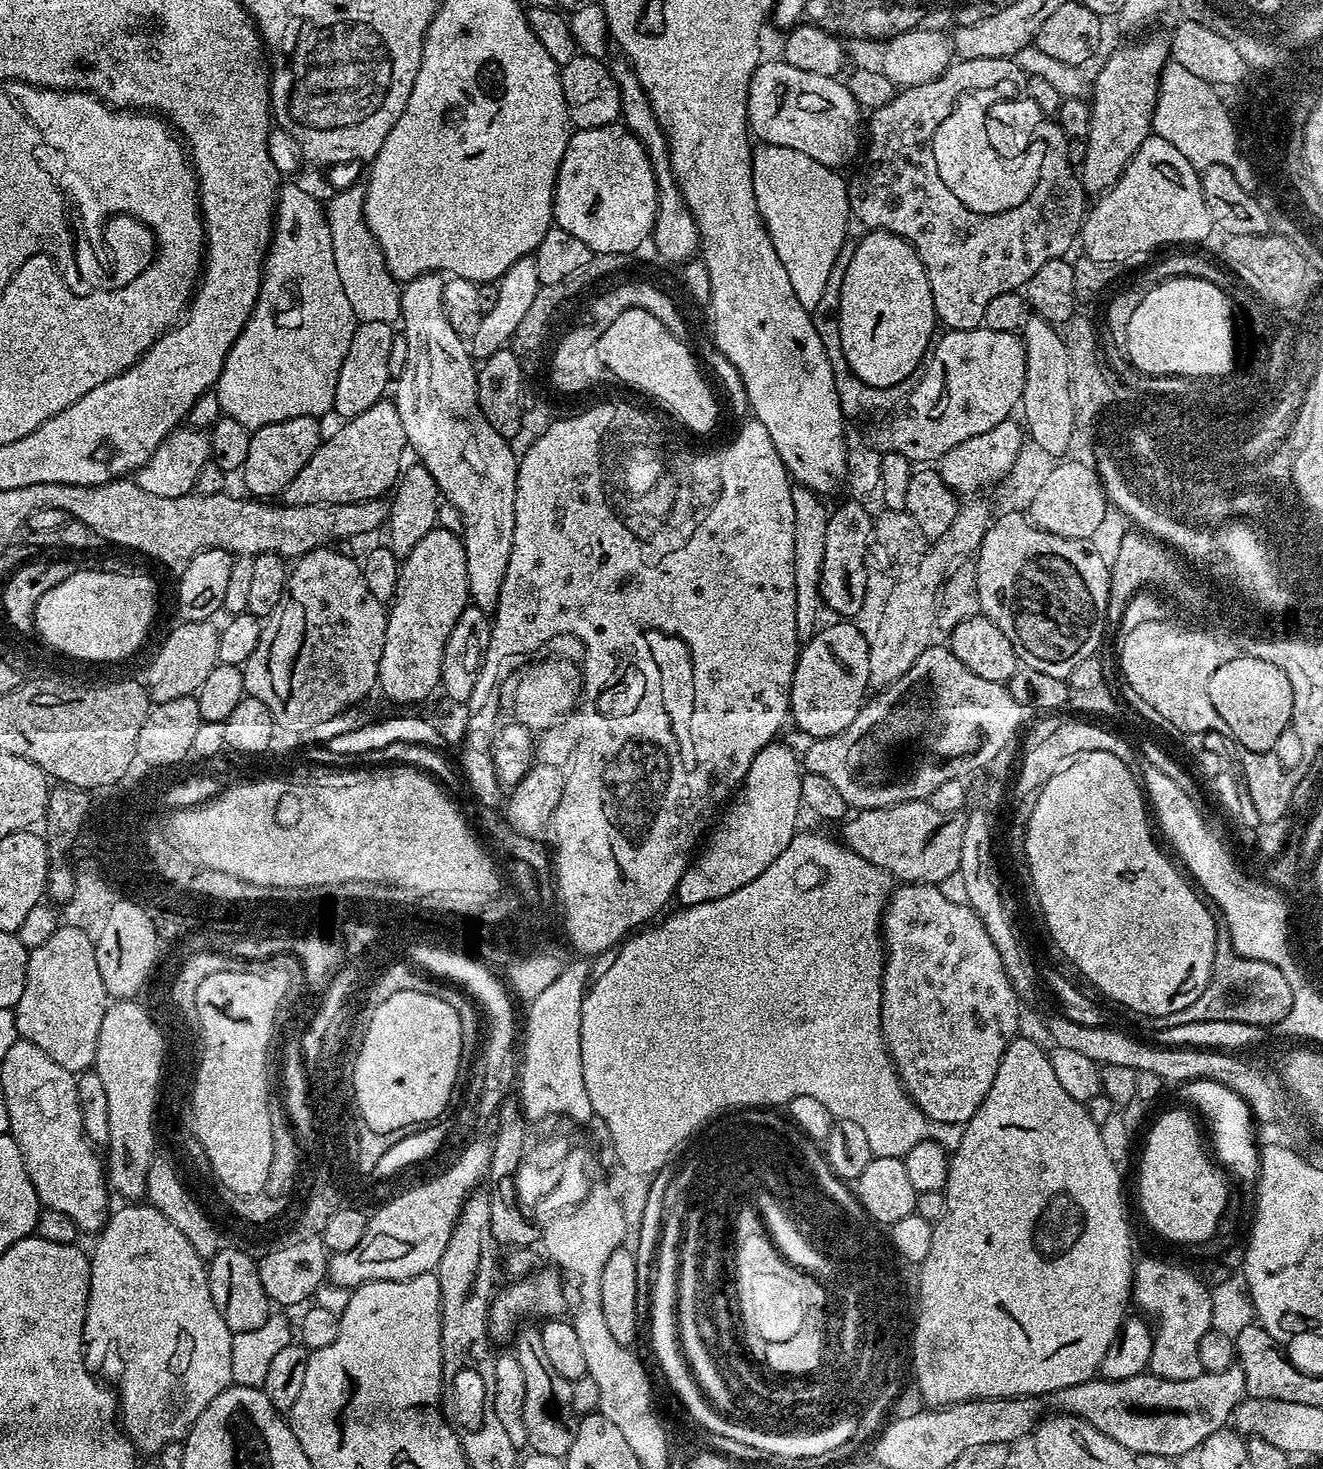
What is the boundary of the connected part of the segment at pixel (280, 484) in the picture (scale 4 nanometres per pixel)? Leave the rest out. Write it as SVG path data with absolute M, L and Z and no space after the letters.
M299 416L263 424L250 435L250 450L242 469L244 484L256 498L276 498L298 474L322 441L321 421L314 416Z

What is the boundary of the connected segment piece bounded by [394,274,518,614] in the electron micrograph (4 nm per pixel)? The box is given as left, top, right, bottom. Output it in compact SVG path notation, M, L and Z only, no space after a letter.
M417 274L413 280L407 281L403 285L400 294L400 320L404 329L402 335L406 343L408 343L408 362L411 365L412 372L412 397L407 400L404 396L396 396L395 404L398 414L401 415L402 427L405 431L407 447L416 451L419 463L424 465L426 470L430 470L430 474L434 478L434 482L440 488L441 497L454 510L458 510L458 514L462 520L462 539L464 541L464 549L466 550L466 582L468 583L468 599L475 607L481 608L483 612L489 614L495 613L496 603L500 597L502 590L502 582L506 578L506 566L510 562L510 550L514 546L514 498L516 497L516 469L518 467L517 453L512 453L509 441L502 434L498 434L498 430L494 430L494 426L490 426L490 422L484 420L484 415L480 409L480 403L476 397L476 374L477 365L474 363L474 357L470 351L469 345L466 343L465 337L457 334L454 326L450 326L450 322L446 318L446 312L442 306L442 290L444 289L445 277L440 274Z

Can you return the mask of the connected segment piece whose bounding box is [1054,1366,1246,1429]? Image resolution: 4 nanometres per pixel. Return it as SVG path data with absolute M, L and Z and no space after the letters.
M1229 1366L1222 1372L1204 1372L1198 1378L1189 1380L1164 1380L1161 1376L1141 1374L1130 1378L1130 1382L1120 1380L1120 1386L1106 1386L1103 1378L1087 1380L1085 1384L1075 1384L1055 1393L1054 1400L1061 1413L1081 1416L1095 1428L1104 1424L1106 1406L1124 1400L1128 1404L1154 1404L1157 1407L1175 1401L1180 1406L1180 1414L1197 1412L1204 1420L1212 1423L1213 1429L1223 1428L1233 1419L1236 1407L1245 1399L1244 1375L1238 1366Z

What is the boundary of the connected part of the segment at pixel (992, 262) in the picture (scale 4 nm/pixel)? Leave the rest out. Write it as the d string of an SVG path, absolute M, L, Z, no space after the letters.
M1008 58L957 59L949 63L942 75L933 76L918 86L901 87L892 100L880 108L871 109L872 117L869 120L867 117L866 120L868 149L864 152L864 165L857 170L853 180L847 181L851 219L861 220L865 224L863 227L868 230L892 232L912 245L912 249L928 269L936 319L948 330L962 331L981 327L990 298L1023 289L1048 260L1061 259L1065 255L1064 251L1075 240L1077 243L1082 232L1086 215L1086 193L1081 177L1068 161L1067 136L1056 136L1056 152L1048 154L1046 180L1042 182L1042 187L1034 189L1023 208L1008 212L1007 215L983 215L965 211L961 203L956 203L955 197L948 193L941 178L936 177L935 165L930 161L928 152L928 138L941 117L948 113L948 106L952 104L956 93L969 87L985 89L985 85L995 84L996 81L1013 79L1017 72L1017 65Z

